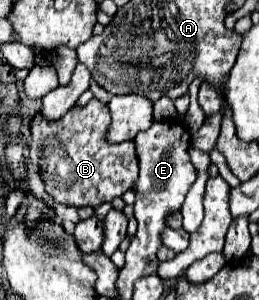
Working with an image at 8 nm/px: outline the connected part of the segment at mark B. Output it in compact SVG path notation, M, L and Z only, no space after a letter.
M90 99L84 107L74 105L60 119L46 119L42 113L34 115L28 143L30 161L38 167L46 193L52 195L56 203L72 207L96 207L100 203L122 197L132 189L138 173L134 145L132 141L108 145L108 141L104 141L108 125L108 105L100 103L98 99Z

